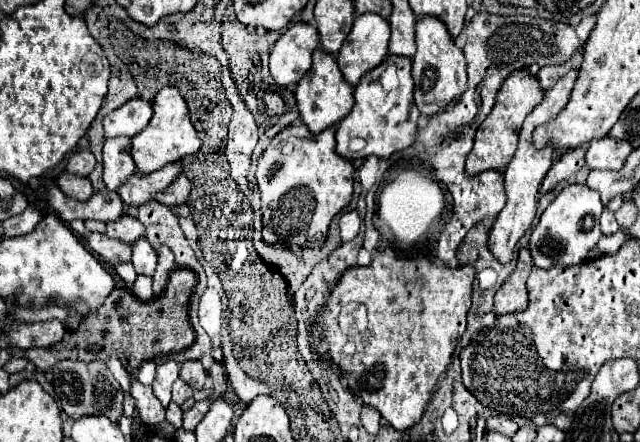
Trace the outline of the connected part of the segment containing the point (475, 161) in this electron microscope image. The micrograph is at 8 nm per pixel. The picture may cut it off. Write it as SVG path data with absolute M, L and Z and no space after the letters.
M527 68L515 70L503 80L503 84L495 96L495 106L493 106L491 114L487 116L487 120L483 120L481 128L477 130L475 144L467 156L465 172L469 176L475 176L485 170L505 170L507 168L507 164L517 148L519 128L521 128L523 120L527 118L527 114L539 104L541 98L543 98L543 88L541 88L539 80Z

